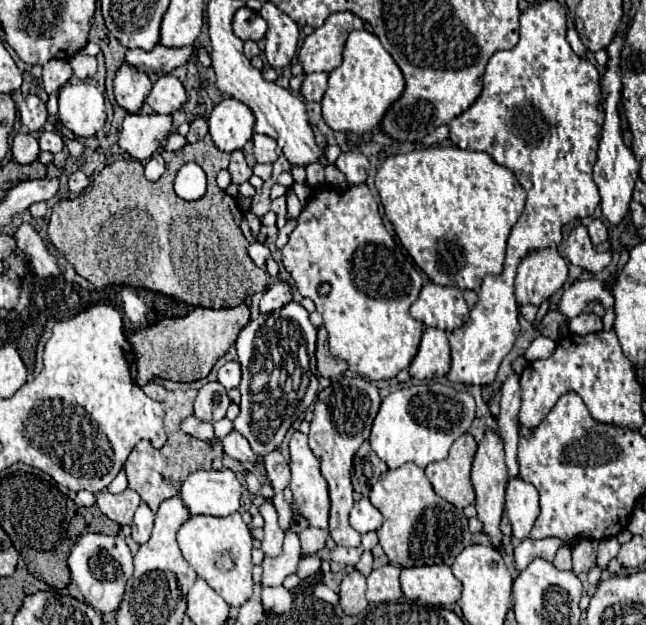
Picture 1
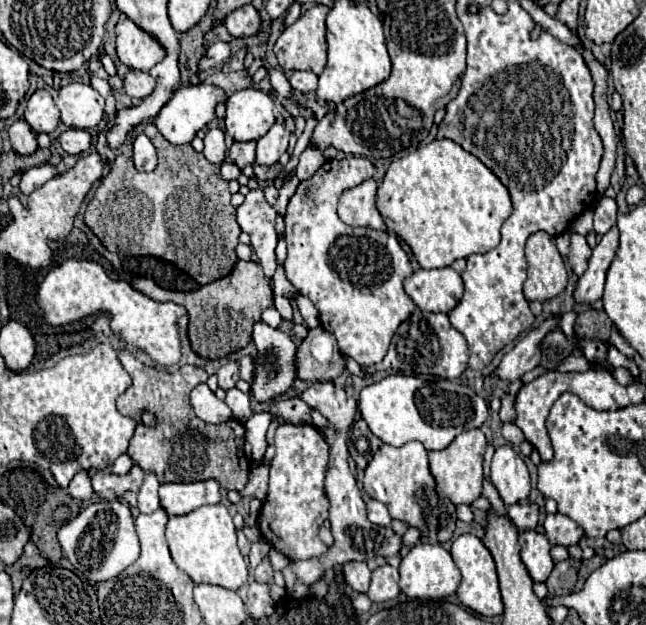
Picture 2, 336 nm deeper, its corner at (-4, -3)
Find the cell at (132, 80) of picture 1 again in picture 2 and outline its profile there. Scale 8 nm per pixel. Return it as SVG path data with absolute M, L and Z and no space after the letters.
M126 18L116 26L116 52L122 64L140 72L148 72L164 58L160 44Z

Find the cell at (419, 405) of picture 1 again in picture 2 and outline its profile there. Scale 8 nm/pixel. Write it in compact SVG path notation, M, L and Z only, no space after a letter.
M390 374L364 388L358 406L372 434L396 448L418 440L426 450L444 450L458 434L480 428L488 418L488 404L472 388L450 380L430 382L404 374Z

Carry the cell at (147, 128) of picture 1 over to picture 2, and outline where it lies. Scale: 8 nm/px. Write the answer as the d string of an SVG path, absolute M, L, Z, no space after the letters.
M200 84L200 86L186 86L186 88L178 88L174 92L174 96L162 106L162 110L158 112L154 124L160 130L160 134L172 142L172 144L188 144L192 142L192 138L196 136L198 130L202 130L212 118L214 118L214 106L226 100L226 94L218 88L218 86L208 86L208 84Z

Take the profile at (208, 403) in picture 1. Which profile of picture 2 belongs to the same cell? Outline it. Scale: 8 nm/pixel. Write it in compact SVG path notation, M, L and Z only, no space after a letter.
M226 362L220 370L218 370L218 386L222 390L230 390L236 386L236 382L240 380L238 376L238 362Z

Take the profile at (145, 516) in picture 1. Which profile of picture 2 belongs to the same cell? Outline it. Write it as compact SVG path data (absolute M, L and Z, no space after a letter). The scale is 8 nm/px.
M146 474L144 484L140 486L138 492L138 512L142 514L150 514L154 510L160 508L160 500L158 500L158 480L154 474Z

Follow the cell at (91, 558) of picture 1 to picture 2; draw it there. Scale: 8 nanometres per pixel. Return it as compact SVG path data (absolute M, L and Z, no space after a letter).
M98 502L84 508L76 518L64 524L58 530L58 542L62 546L64 556L72 562L76 576L98 586L100 582L112 580L130 564L134 564L140 556L138 536L134 532L134 520L128 504L122 502Z

